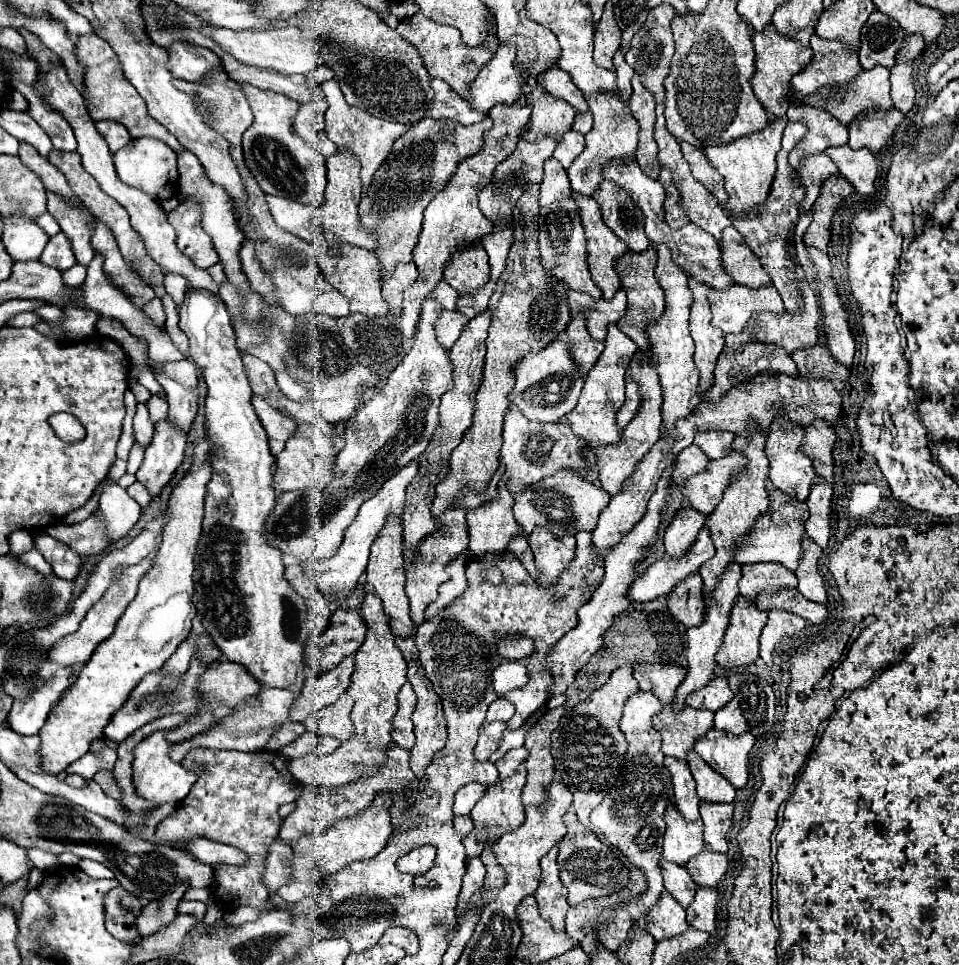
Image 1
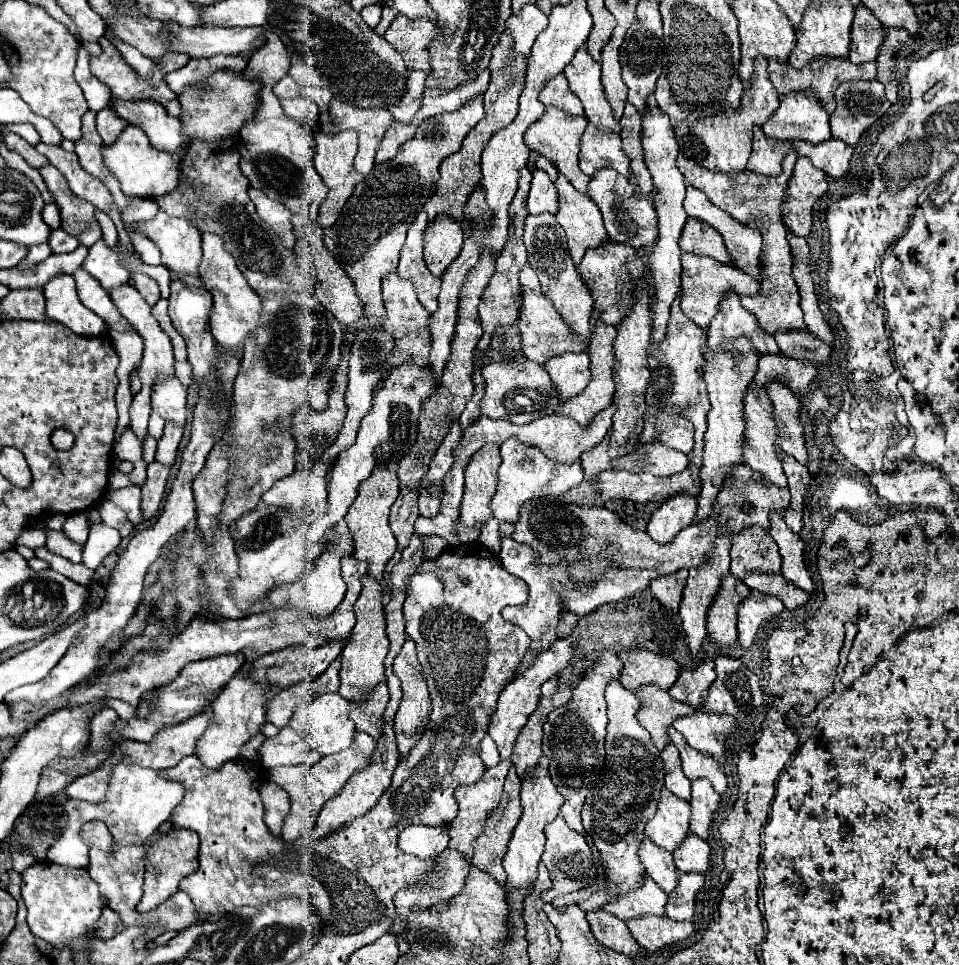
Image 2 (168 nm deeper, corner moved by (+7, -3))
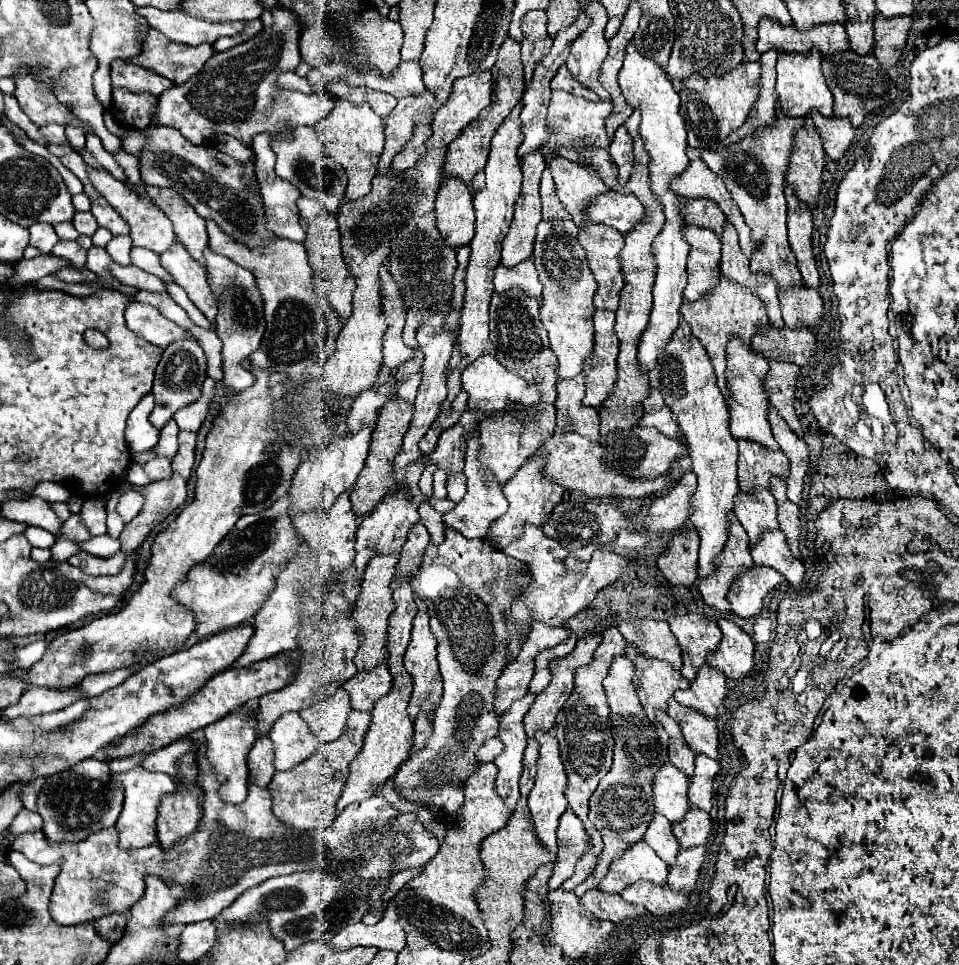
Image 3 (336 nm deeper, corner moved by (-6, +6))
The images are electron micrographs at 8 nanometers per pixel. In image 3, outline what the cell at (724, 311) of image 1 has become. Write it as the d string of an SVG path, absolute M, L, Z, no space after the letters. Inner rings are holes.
M682 225L684 239L690 245L688 251L688 285L684 297L688 301L698 301L698 297L708 297L718 283L718 261L720 261L720 239L710 229Z

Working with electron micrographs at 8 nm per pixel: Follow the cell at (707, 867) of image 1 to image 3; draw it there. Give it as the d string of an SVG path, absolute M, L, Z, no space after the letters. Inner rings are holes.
M690 807L688 813L682 819L674 821L672 825L672 833L676 835L682 847L704 845L710 837L710 829L712 829L710 815L698 807Z

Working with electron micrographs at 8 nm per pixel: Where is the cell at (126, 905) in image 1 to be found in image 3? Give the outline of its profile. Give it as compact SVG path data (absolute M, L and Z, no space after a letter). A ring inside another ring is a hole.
M113 913L112 915L108 915L100 918L98 923L100 924L100 929L98 929L98 925L96 925L96 921L94 921L94 927L96 927L96 931L98 931L98 935L104 939L104 941L108 941L108 943L118 943L122 937L124 937L124 931L126 931L128 917L125 913Z

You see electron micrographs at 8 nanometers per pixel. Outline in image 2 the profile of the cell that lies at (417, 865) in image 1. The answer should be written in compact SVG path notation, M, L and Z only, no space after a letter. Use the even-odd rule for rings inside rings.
M413 826L405 828L399 836L399 850L405 854L415 854L417 858L439 856L449 844L447 828L429 828Z

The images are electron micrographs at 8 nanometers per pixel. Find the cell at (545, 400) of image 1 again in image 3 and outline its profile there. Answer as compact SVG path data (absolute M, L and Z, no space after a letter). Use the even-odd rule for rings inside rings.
M482 355L480 359L476 359L474 363L470 363L462 375L462 389L468 393L468 407L472 411L478 411L478 413L492 413L492 411L498 411L498 409L504 409L506 403L522 403L522 405L534 405L540 395L536 391L536 387L528 385L528 381L524 381L520 375L512 373L512 371L506 371L494 355Z

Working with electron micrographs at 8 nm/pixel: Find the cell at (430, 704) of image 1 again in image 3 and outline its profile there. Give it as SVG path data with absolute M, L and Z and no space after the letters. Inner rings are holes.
M414 597L414 603L418 605L418 613L414 617L414 627L412 627L412 639L408 643L406 655L404 655L404 665L406 671L412 675L414 679L414 691L410 697L410 705L408 705L408 715L414 719L420 711L430 713L432 709L438 707L440 699L442 699L442 677L438 671L438 661L436 661L436 637L432 635L430 627L428 627L428 609L426 603L420 597Z

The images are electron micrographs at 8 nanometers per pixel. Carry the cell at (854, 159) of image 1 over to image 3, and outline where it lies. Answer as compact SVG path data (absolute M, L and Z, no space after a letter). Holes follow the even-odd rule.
M818 111L810 113L814 119L814 125L822 137L824 143L824 151L830 159L838 161L844 151L850 147L852 137L854 137L854 127L850 123L850 119L842 119L842 117L822 117Z

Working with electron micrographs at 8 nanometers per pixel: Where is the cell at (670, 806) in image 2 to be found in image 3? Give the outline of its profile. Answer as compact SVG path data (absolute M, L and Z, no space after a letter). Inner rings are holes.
M664 763L654 775L652 799L656 811L670 821L682 819L682 815L686 815L690 809L686 799L688 785L688 777L680 769L676 769L672 763Z

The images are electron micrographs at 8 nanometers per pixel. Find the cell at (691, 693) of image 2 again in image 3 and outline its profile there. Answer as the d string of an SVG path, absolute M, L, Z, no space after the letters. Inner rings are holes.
M684 613L668 617L670 629L682 647L682 675L692 681L698 667L706 663L706 655L714 651L716 643L722 639L718 625L704 613Z

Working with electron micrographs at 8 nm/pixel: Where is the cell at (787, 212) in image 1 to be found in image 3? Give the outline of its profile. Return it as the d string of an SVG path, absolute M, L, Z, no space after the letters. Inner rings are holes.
M702 159L690 161L690 165L674 179L674 183L670 181L670 189L676 195L688 197L688 199L696 199L696 197L714 199L722 207L722 211L728 217L728 221L736 227L742 251L748 257L752 255L754 245L750 241L750 229L746 227L746 223L742 219L742 213L738 211L738 205L734 203L730 191L726 189L726 183L722 179L718 179L718 175L712 173Z

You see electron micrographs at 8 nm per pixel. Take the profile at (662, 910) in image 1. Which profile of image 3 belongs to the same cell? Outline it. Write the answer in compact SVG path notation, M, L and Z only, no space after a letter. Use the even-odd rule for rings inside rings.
M638 841L612 861L598 889L606 893L622 893L624 887L636 881L652 881L656 885L666 885L666 875L668 865L652 851L648 843Z

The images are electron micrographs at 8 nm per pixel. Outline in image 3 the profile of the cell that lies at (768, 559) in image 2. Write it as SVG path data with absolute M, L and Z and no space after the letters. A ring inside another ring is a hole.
M756 489L752 493L740 491L734 503L734 515L746 529L750 541L758 539L764 529L778 529L776 521L776 501L770 491Z

